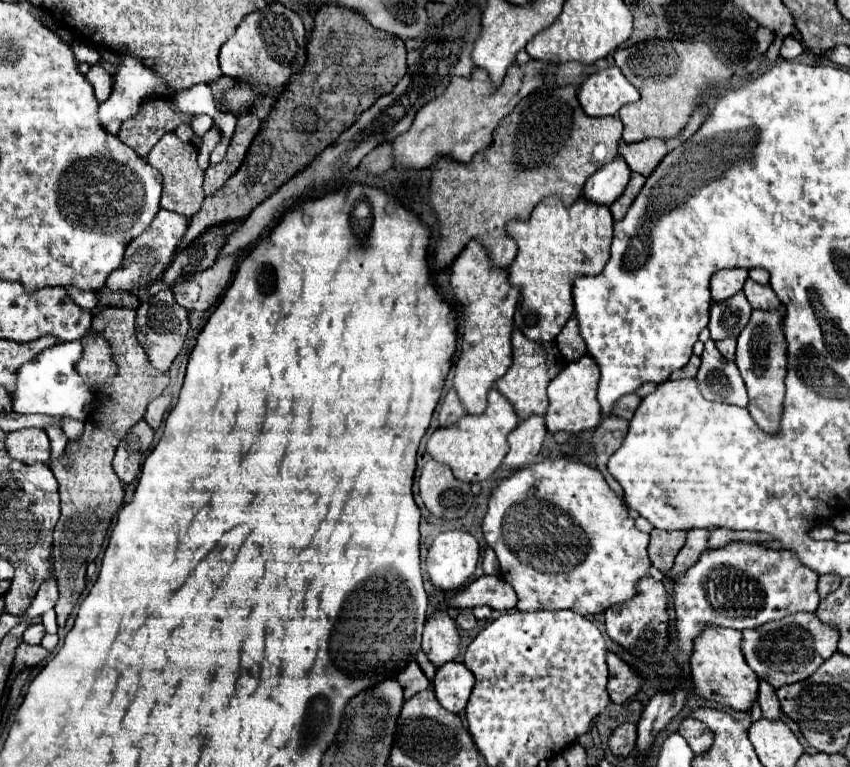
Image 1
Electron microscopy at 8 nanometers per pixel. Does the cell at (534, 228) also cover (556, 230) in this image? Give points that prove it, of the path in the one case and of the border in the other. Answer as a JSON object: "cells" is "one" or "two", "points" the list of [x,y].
{"cells":"one","points":[[545,227]]}

